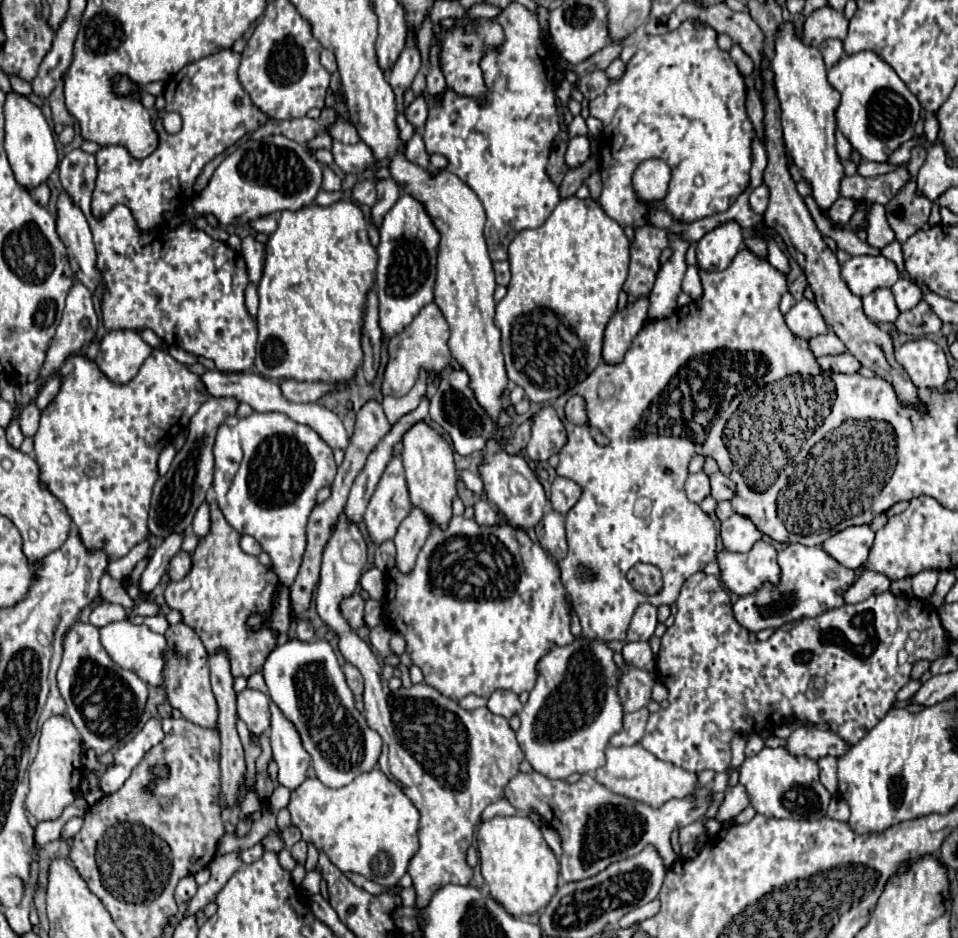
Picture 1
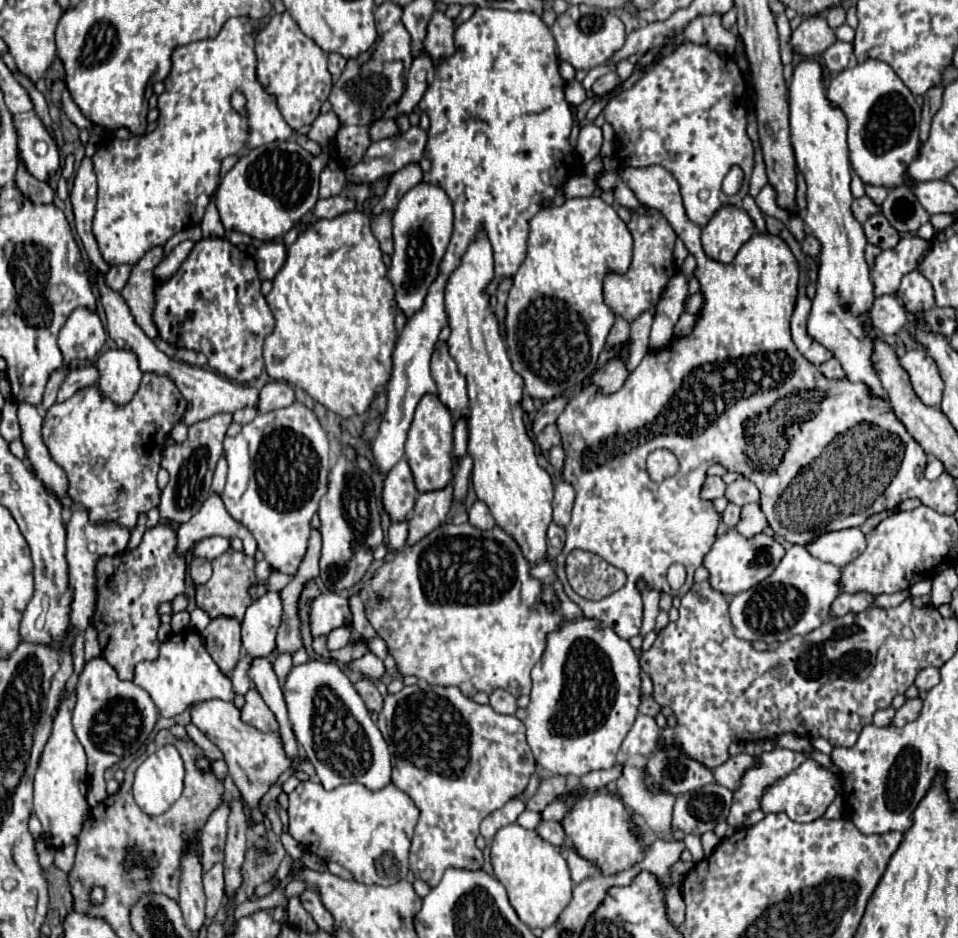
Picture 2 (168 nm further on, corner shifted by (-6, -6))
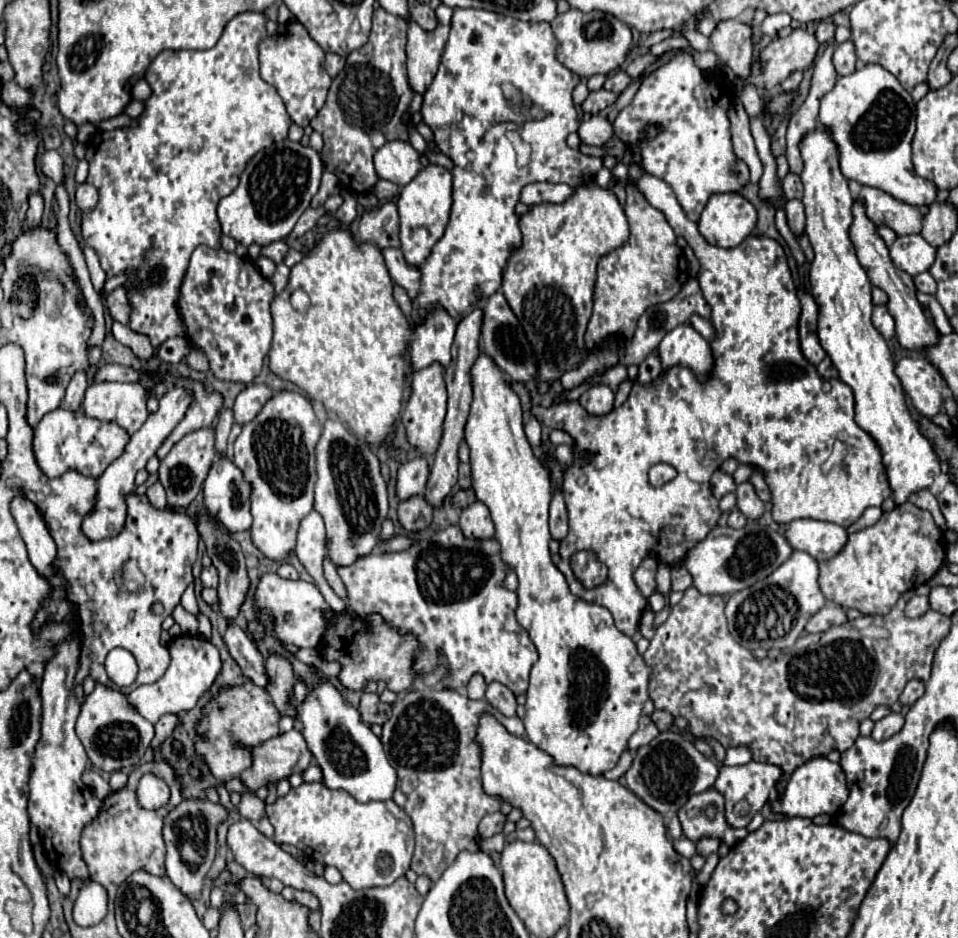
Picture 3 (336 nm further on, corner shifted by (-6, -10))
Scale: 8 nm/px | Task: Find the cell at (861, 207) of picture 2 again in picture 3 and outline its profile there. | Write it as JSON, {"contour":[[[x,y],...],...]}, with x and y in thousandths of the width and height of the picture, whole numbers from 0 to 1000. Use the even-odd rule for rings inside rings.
{"contour":[[[906,198],[900,200],[898,213],[902,213],[904,228],[914,241],[927,241],[937,252],[958,249],[962,243],[958,220],[952,220],[916,200],[906,200]]]}

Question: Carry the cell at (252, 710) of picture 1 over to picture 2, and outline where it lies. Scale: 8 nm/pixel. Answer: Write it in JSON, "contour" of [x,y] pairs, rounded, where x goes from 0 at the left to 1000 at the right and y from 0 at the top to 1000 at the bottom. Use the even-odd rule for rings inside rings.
{"contour":[[[261,733],[257,738],[257,751],[253,755],[253,770],[261,772],[273,780],[288,780],[290,778],[290,770],[288,770],[286,761],[282,759],[278,748],[269,740],[269,736],[265,736],[265,733]]]}

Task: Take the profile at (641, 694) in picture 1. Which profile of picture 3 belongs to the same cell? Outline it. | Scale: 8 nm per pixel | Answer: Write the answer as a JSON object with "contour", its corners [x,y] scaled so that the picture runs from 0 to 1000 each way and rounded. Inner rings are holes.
{"contour":[[[685,757],[678,765],[681,765],[683,772],[687,774],[687,778],[691,778],[691,780],[697,778],[697,776],[704,772],[704,763],[697,761],[697,759],[691,759],[691,757]]]}

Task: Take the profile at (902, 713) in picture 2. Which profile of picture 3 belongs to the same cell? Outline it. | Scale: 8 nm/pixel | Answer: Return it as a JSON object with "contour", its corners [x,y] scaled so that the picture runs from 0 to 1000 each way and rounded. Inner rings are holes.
{"contour":[[[927,761],[912,772],[912,778],[910,778],[908,787],[914,789],[914,791],[927,789],[931,783],[935,783],[942,776],[942,770],[944,770],[942,761]]]}

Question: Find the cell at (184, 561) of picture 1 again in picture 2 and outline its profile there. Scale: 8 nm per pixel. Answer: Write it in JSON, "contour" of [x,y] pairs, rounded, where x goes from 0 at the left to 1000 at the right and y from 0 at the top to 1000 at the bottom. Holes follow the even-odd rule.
{"contour":[[[200,595],[198,601],[196,601],[196,608],[198,608],[198,616],[203,623],[213,623],[217,620],[219,612],[221,612],[221,603],[217,597],[205,597]]]}

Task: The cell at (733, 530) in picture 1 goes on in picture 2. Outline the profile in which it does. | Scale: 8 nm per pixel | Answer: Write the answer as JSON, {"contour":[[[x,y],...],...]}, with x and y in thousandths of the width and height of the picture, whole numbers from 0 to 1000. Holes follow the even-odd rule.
{"contour":[[[779,537],[775,539],[775,552],[768,561],[768,565],[777,571],[777,574],[787,574],[791,569],[795,569],[802,563],[802,557],[793,544],[791,537]]]}

